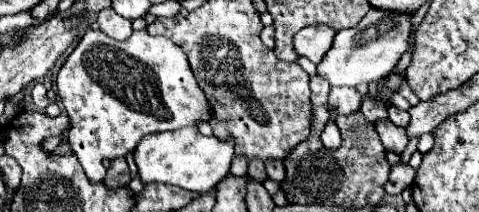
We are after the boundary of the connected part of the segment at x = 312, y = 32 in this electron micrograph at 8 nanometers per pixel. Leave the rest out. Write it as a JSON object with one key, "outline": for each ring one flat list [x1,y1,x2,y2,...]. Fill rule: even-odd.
{"outline":[[314,24,314,26,302,28,300,32,294,34,294,50,300,56,306,56,310,62,320,64,320,60,324,58,324,52,328,52,328,48,332,46,334,36,336,32,326,24]]}

